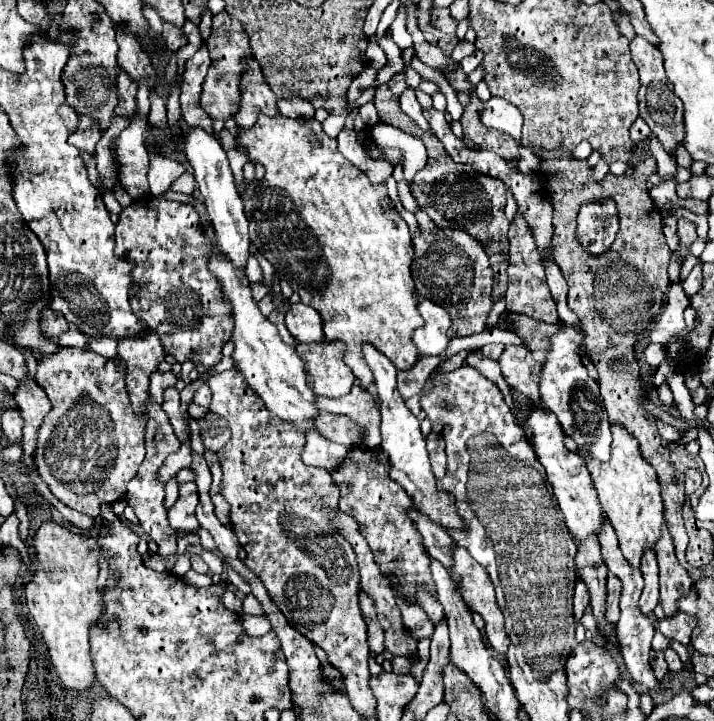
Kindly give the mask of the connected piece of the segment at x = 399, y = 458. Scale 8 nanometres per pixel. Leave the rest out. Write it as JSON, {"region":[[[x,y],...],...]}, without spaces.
{"region":[[[363,344],[363,358],[375,378],[373,384],[377,388],[377,404],[381,414],[381,450],[389,456],[389,478],[401,484],[405,492],[409,492],[409,496],[413,498],[413,504],[421,508],[425,514],[429,514],[437,524],[441,526],[449,524],[451,528],[457,528],[461,520],[453,516],[453,508],[449,508],[449,496],[445,496],[443,492],[437,492],[437,482],[431,474],[429,454],[425,448],[425,436],[421,434],[421,428],[419,428],[419,420],[405,406],[405,400],[397,390],[397,368],[373,344]]]}

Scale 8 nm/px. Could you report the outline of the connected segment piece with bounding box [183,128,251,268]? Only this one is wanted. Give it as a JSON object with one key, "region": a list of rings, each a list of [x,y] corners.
{"region":[[[189,128],[183,136],[183,150],[185,150],[187,162],[191,164],[191,168],[195,172],[197,188],[199,188],[201,196],[205,198],[207,214],[213,222],[215,236],[217,236],[217,242],[221,244],[221,250],[233,260],[233,264],[237,264],[239,268],[245,268],[245,260],[247,260],[249,250],[251,250],[249,236],[247,236],[249,224],[247,224],[247,218],[243,214],[243,202],[239,200],[235,182],[233,182],[233,172],[229,168],[227,154],[225,154],[219,138],[205,132],[203,128]]]}

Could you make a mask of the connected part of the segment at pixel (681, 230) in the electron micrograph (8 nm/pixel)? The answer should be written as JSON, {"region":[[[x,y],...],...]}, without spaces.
{"region":[[[679,220],[677,222],[677,236],[679,236],[679,248],[675,250],[675,254],[681,258],[681,264],[683,264],[685,256],[689,254],[691,242],[697,238],[697,226],[691,220]]]}

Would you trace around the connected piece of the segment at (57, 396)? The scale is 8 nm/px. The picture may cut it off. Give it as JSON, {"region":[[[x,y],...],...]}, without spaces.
{"region":[[[91,346],[61,348],[55,354],[43,354],[37,360],[35,380],[45,392],[53,392],[47,394],[53,410],[45,416],[37,432],[37,448],[33,454],[37,474],[57,500],[77,512],[97,518],[103,502],[113,504],[125,498],[127,482],[137,474],[137,468],[145,458],[145,420],[135,414],[131,406],[129,392],[125,388],[125,364],[121,358],[105,358],[93,352]]]}

